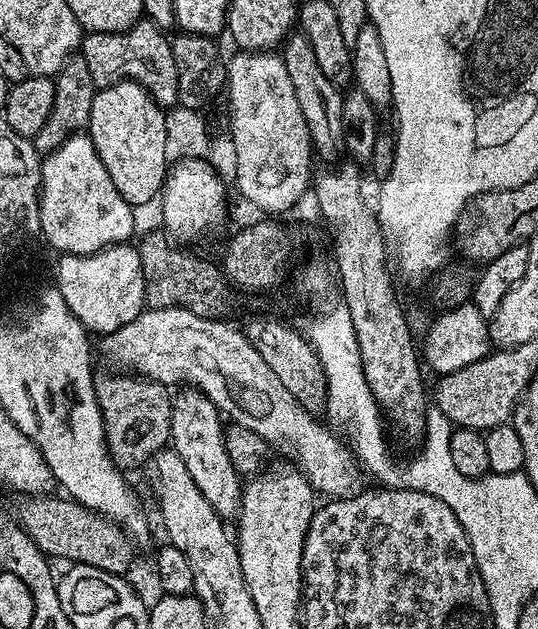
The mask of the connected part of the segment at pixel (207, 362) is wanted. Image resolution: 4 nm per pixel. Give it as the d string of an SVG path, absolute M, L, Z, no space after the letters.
M149 308L141 311L136 317L136 321L132 321L128 325L124 325L119 331L113 331L110 335L101 336L100 343L102 343L102 355L111 363L113 370L118 373L133 373L138 377L145 377L154 383L161 383L163 385L171 385L170 383L182 383L178 385L189 385L191 388L202 391L209 397L212 402L217 405L219 412L230 423L239 423L244 425L244 429L252 429L252 433L256 433L260 437L264 437L264 441L270 444L271 448L282 451L287 451L291 455L289 458L300 468L306 480L314 486L315 492L322 497L333 497L336 499L349 499L352 495L357 495L363 490L362 475L364 476L363 468L360 466L359 460L356 458L355 452L351 450L345 442L341 443L328 428L322 423L317 423L315 416L311 412L305 411L303 407L298 404L296 397L292 397L292 393L288 393L288 389L284 389L284 381L280 381L280 377L276 377L276 373L272 373L272 369L268 365L268 361L264 361L264 357L260 357L260 353L256 353L256 349L252 344L246 340L245 330L233 327L233 322L223 321L220 319L205 319L198 317L196 313L189 312L184 308Z

